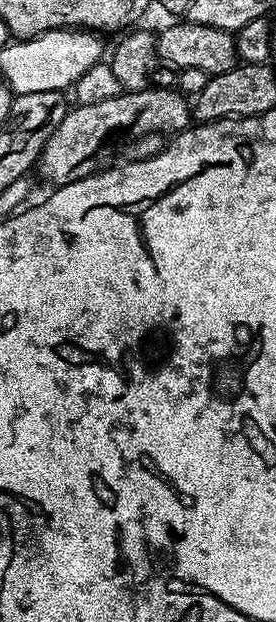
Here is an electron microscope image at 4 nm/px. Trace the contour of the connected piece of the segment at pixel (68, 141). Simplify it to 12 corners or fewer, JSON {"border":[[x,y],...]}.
{"border":[[174,88],[132,90],[67,109],[36,163],[66,185],[113,134],[190,129]]}

